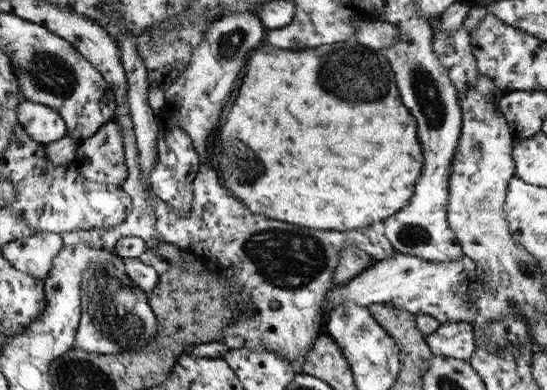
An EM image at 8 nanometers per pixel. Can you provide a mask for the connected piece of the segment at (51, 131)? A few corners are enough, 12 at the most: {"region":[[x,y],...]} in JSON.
{"region":[[29,100],[18,119],[36,142],[67,136],[56,110]]}

